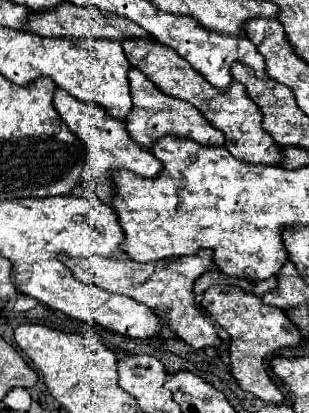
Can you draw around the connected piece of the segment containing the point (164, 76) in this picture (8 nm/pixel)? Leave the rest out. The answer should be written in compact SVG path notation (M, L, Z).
M127 38L123 44L123 52L129 58L131 66L139 68L163 94L185 100L189 104L193 104L209 122L211 126L219 128L225 134L225 148L235 156L241 158L245 162L251 164L279 164L279 158L283 158L279 154L279 146L275 144L275 140L261 128L261 120L263 114L259 110L259 106L255 106L251 102L251 98L247 98L243 84L239 84L237 80L231 82L231 86L227 90L219 90L215 86L211 86L197 70L191 68L191 64L187 64L183 58L179 58L179 54L175 54L175 50L171 50L169 46L155 42L151 38Z

